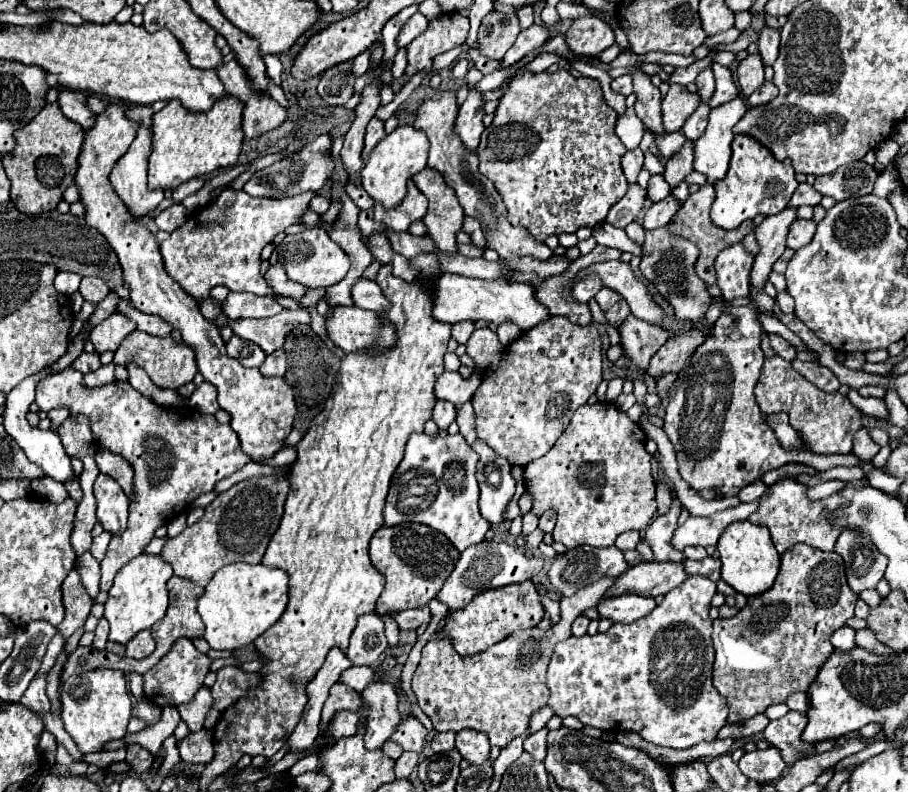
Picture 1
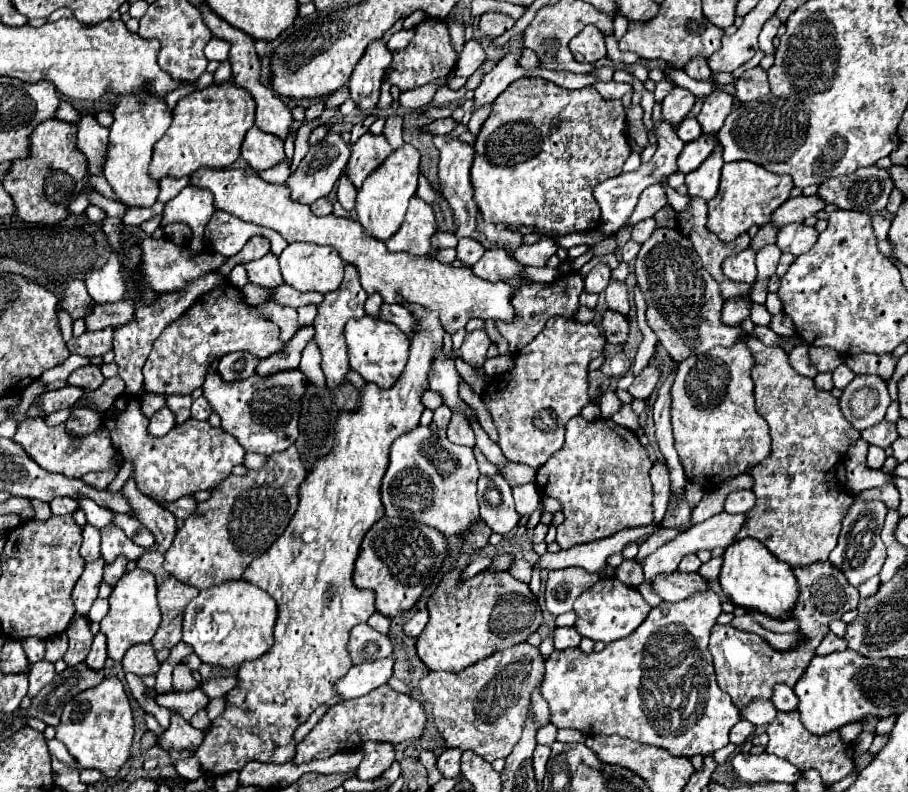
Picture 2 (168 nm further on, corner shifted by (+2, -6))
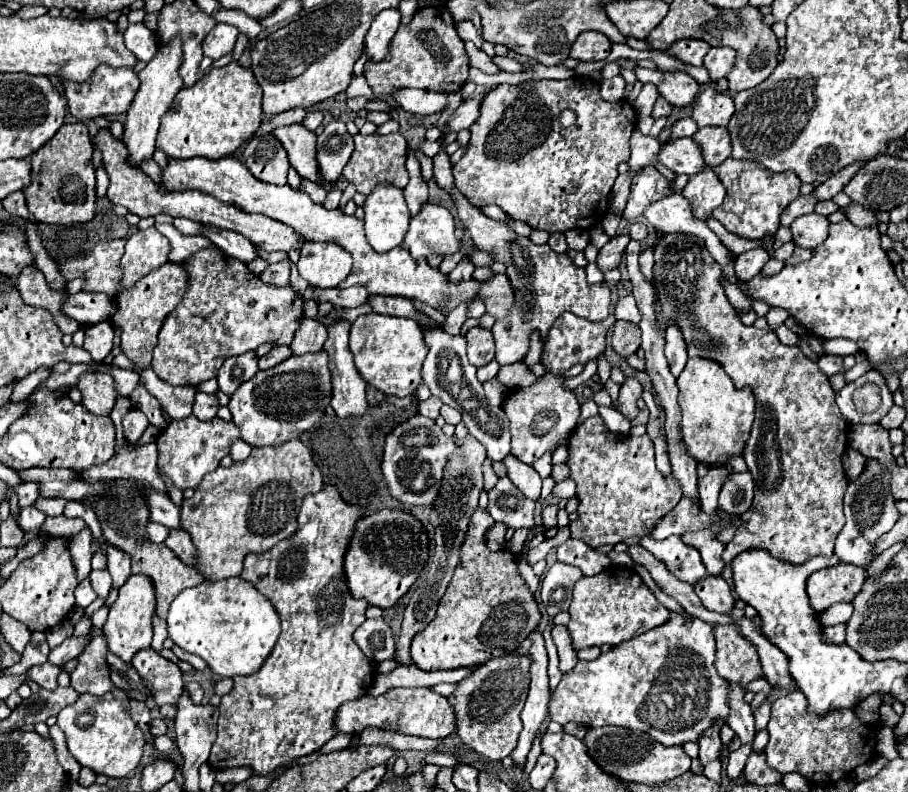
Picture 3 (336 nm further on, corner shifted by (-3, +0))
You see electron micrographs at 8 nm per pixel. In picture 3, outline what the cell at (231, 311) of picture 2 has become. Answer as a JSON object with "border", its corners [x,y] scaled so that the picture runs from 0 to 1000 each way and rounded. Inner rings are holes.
{"border":[[[220,317],[211,322],[203,335],[209,347],[209,362],[200,383],[183,400],[178,420],[174,423],[174,436],[170,438],[167,466],[178,481],[187,486],[218,489],[220,484],[238,476],[249,451],[278,443],[295,431],[302,431],[306,436],[319,436],[319,428],[324,426],[324,418],[328,415],[328,408],[333,403],[333,375],[326,372],[319,360],[297,362],[289,357],[284,347],[275,345],[269,332],[262,332],[262,327],[253,327],[249,319]]]}

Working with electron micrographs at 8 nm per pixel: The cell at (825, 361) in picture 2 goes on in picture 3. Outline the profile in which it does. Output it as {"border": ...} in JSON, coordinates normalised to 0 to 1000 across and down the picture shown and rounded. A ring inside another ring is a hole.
{"border":[[[907,428],[905,441],[907,441],[907,446],[916,446],[916,448],[925,448],[925,451],[945,446],[945,436],[934,428]]]}

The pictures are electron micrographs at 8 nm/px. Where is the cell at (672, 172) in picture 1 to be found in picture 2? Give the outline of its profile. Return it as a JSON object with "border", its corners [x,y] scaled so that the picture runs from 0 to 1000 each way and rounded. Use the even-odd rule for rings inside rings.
{"border":[[[772,170],[770,176],[754,181],[754,186],[746,201],[748,216],[750,218],[765,216],[776,203],[776,198],[781,198],[781,193],[785,193],[787,186],[790,186],[790,173],[785,173],[785,170]]]}

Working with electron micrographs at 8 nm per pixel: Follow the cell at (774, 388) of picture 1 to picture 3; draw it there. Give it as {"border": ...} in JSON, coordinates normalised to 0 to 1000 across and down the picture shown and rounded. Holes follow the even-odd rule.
{"border":[[[731,297],[725,302],[725,307],[718,312],[718,319],[720,319],[720,365],[725,367],[725,380],[727,380],[727,388],[729,388],[729,395],[733,400],[733,408],[736,410],[744,410],[751,423],[753,423],[753,431],[756,431],[756,438],[758,438],[758,448],[762,451],[762,446],[771,448],[771,451],[778,451],[778,453],[786,453],[791,456],[797,468],[806,476],[808,486],[811,489],[828,489],[830,499],[833,499],[833,529],[830,529],[830,537],[828,537],[828,547],[826,547],[826,554],[822,559],[822,569],[819,569],[819,582],[824,587],[824,595],[828,597],[828,605],[830,605],[830,633],[828,633],[828,640],[815,653],[817,655],[817,663],[811,668],[811,676],[808,681],[800,688],[797,698],[795,698],[795,708],[802,713],[813,698],[822,696],[822,693],[844,693],[850,698],[850,703],[855,706],[861,706],[861,708],[868,708],[868,711],[888,711],[888,706],[894,706],[894,703],[901,703],[901,701],[907,701],[907,703],[916,703],[919,701],[919,683],[925,673],[925,668],[930,665],[930,648],[927,648],[927,628],[932,622],[932,615],[934,615],[934,605],[930,600],[930,592],[927,592],[927,574],[934,564],[934,532],[927,527],[927,521],[923,519],[921,514],[921,496],[919,491],[914,489],[914,481],[910,473],[905,473],[901,468],[901,463],[896,463],[896,456],[892,456],[883,443],[881,438],[868,438],[868,436],[861,436],[859,428],[855,426],[852,418],[839,418],[839,415],[833,415],[833,413],[822,413],[817,405],[815,405],[815,398],[813,393],[804,385],[800,370],[797,370],[797,360],[793,357],[793,335],[786,330],[786,324],[780,319],[778,309],[771,307],[771,304],[760,304],[764,299],[751,299],[753,304],[747,307],[747,297]]]}

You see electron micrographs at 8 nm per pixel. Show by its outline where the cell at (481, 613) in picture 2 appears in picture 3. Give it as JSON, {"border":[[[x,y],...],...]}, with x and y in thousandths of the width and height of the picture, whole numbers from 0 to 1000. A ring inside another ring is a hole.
{"border":[[[533,645],[520,648],[518,663],[507,691],[507,711],[482,761],[478,784],[454,807],[452,827],[467,847],[524,842],[542,830],[564,824],[595,789],[595,771],[588,751],[568,718],[566,701],[555,693],[542,698],[535,688],[535,670],[544,655]]]}

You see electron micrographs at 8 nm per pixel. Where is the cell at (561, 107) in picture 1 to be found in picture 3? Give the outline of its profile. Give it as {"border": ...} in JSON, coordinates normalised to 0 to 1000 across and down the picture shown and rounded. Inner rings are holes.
{"border":[[[628,97],[621,102],[612,102],[612,100],[599,100],[599,102],[581,102],[575,107],[548,107],[544,115],[540,115],[540,120],[535,120],[535,125],[531,128],[531,140],[526,153],[518,160],[520,173],[518,173],[518,183],[515,191],[509,196],[509,201],[500,208],[500,226],[502,226],[502,236],[515,249],[515,254],[524,261],[535,261],[535,259],[548,259],[553,266],[562,269],[564,277],[573,277],[577,282],[581,282],[586,289],[599,289],[604,294],[621,294],[626,289],[650,289],[663,282],[663,277],[670,269],[670,246],[672,246],[672,236],[676,234],[676,226],[681,223],[681,208],[694,201],[694,170],[700,160],[700,143],[696,138],[696,133],[692,128],[678,128],[678,130],[670,130],[659,120],[659,105],[648,100],[648,97]],[[621,138],[630,138],[634,143],[634,155],[626,163],[619,163],[615,158],[615,145]]]}

